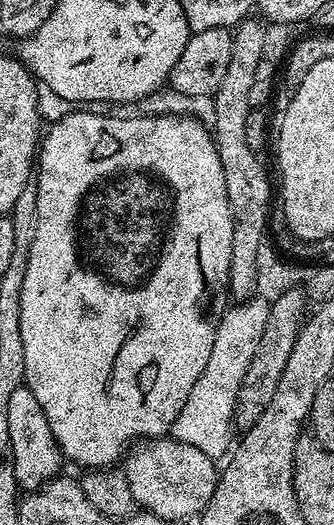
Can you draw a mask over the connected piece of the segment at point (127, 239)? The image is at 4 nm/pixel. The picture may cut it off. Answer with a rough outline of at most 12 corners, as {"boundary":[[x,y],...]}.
{"boundary":[[211,131],[36,155],[24,385],[67,463],[161,438],[234,221]]}

